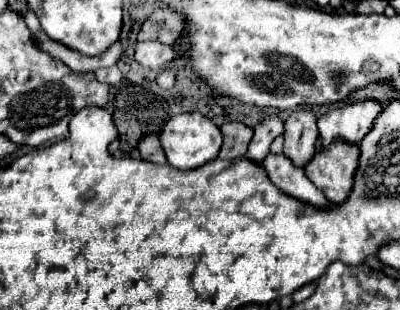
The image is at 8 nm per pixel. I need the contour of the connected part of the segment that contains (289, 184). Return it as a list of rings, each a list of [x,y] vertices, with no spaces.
[[[269,154],[263,160],[263,168],[265,168],[269,180],[287,196],[307,202],[315,208],[331,206],[331,202],[325,198],[325,194],[315,188],[315,184],[305,176],[305,172],[299,170],[297,166],[291,166],[291,162],[287,162],[287,158],[283,158],[281,154],[279,156]]]

